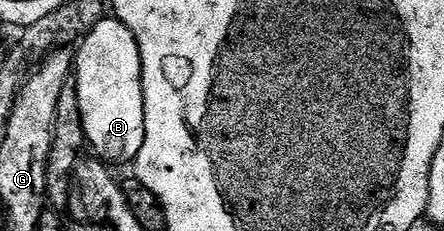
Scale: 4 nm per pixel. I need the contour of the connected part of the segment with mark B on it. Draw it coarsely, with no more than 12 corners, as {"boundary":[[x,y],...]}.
{"boundary":[[96,18],[73,59],[83,133],[108,165],[145,145],[133,33]]}

